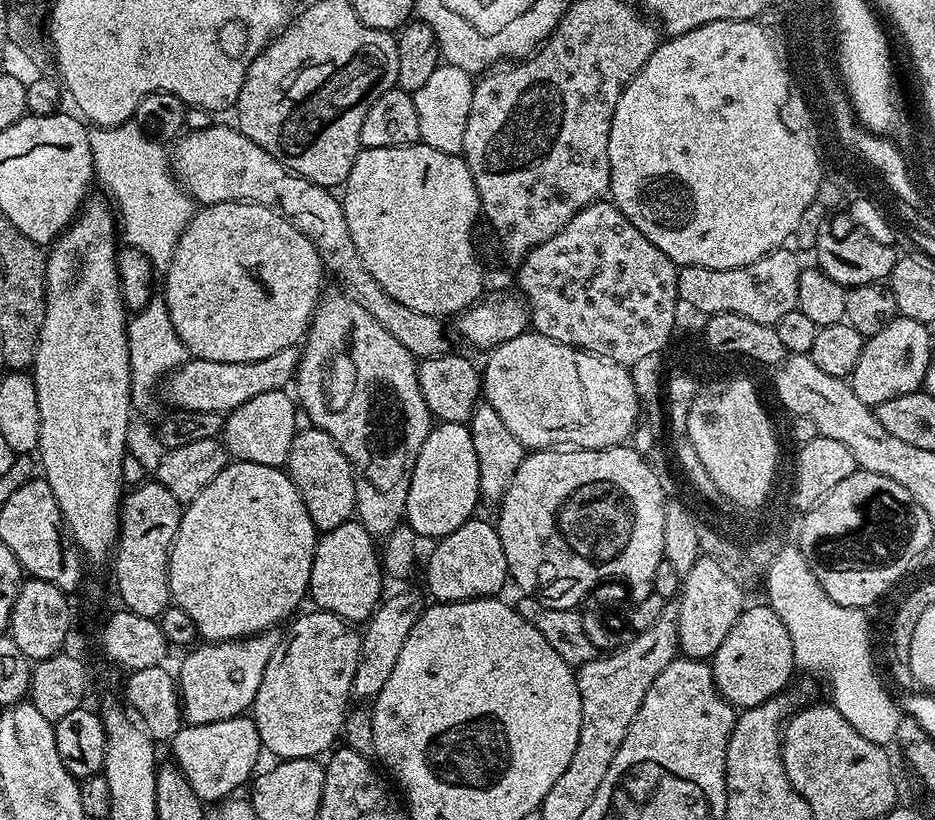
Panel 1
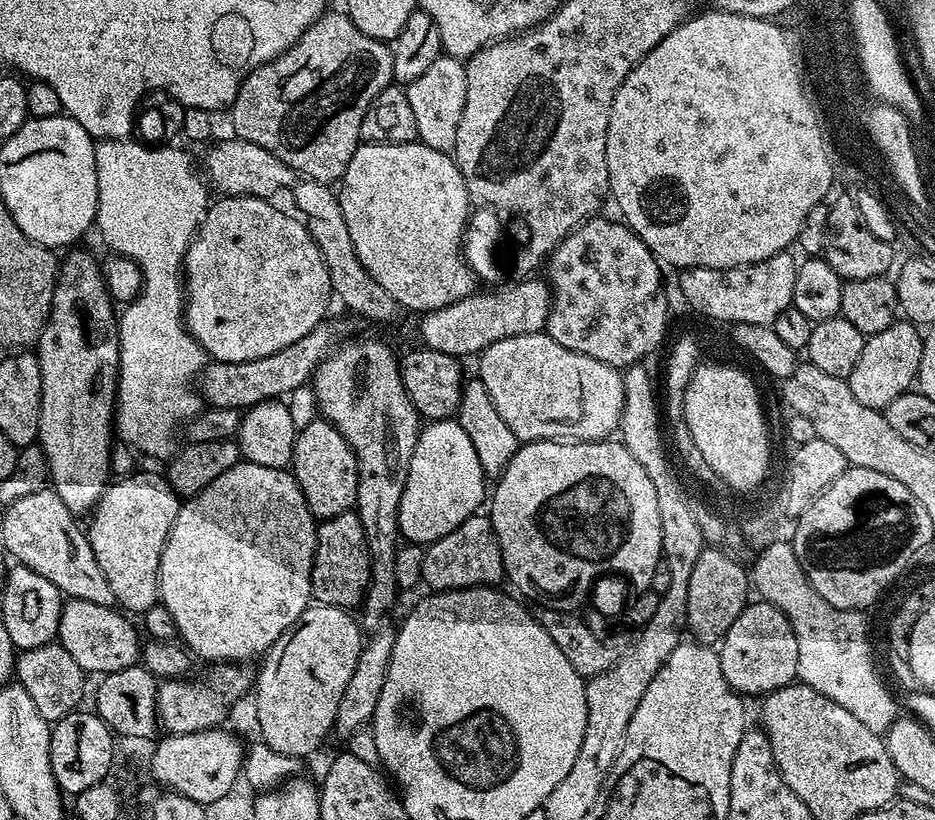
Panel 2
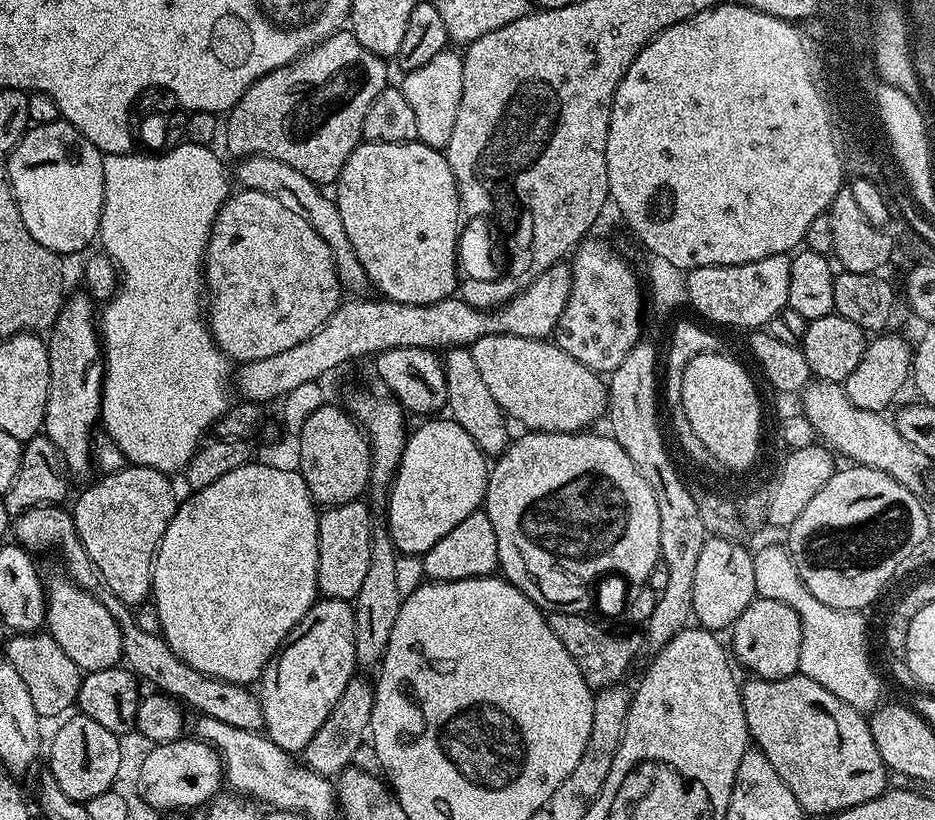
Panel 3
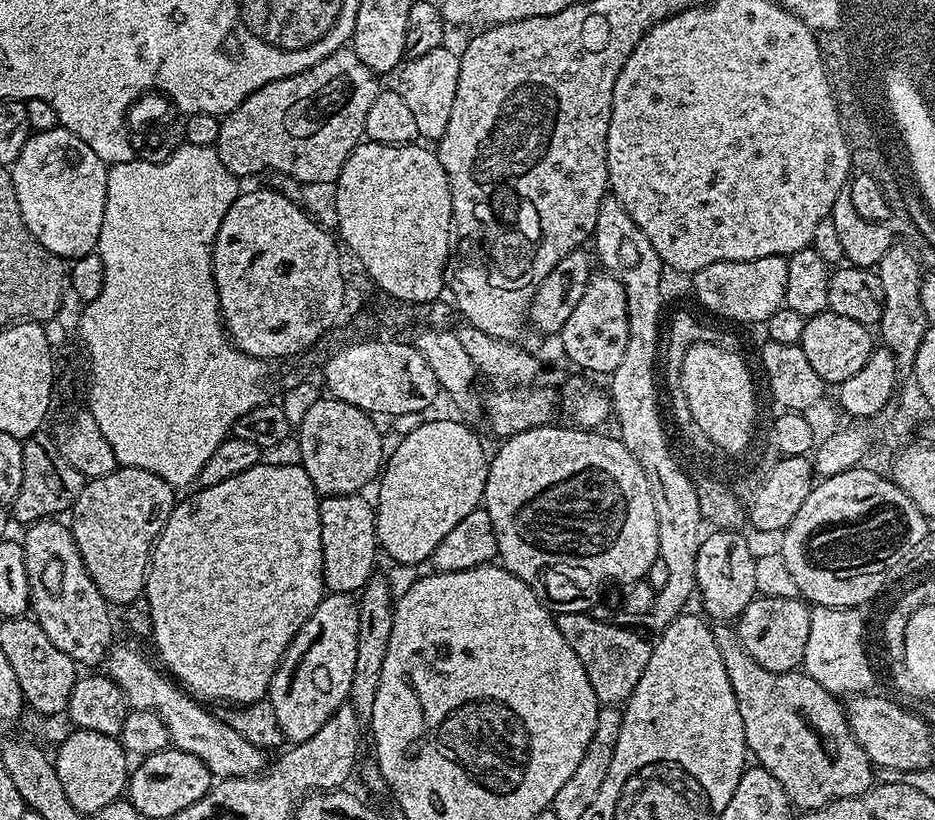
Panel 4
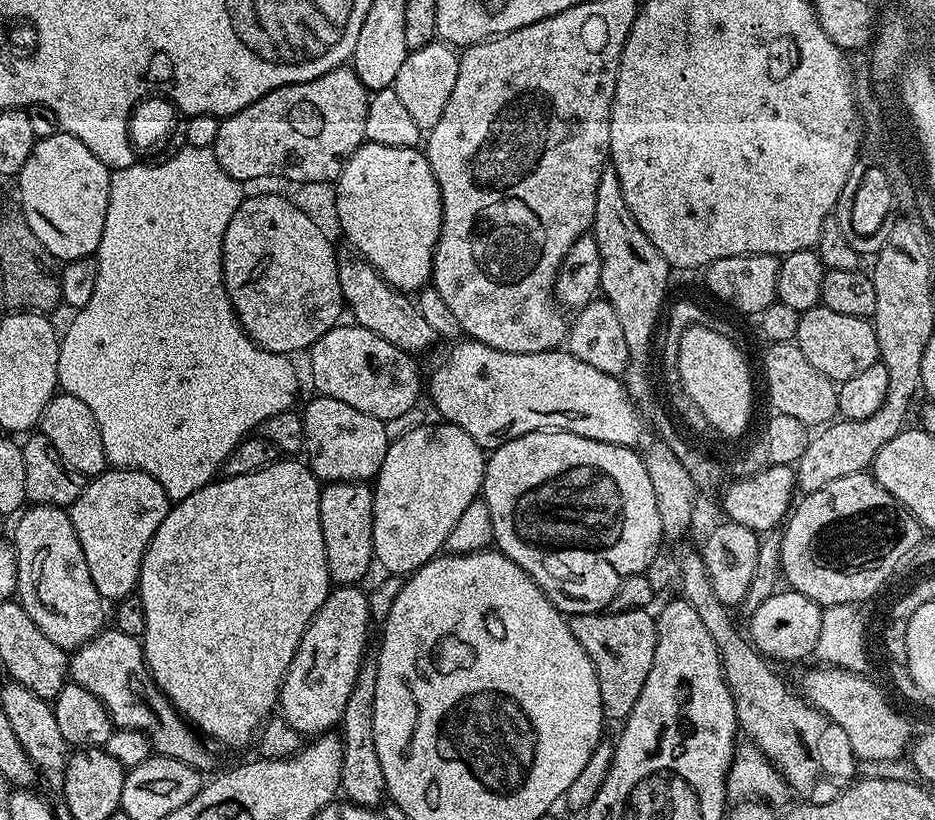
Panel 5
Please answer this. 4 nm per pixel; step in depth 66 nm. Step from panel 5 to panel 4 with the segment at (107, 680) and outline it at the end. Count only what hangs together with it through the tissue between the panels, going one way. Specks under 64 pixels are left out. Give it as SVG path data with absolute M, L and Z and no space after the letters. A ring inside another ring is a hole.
M113 647L106 657L107 664L106 675L122 690L127 707L137 712L156 712L158 718L162 718L166 726L171 747L182 750L186 754L194 754L208 767L210 774L217 781L228 780L232 776L258 776L264 771L266 767L265 749L254 746L254 742L246 742L246 738L242 738L242 734L238 734L238 730L234 730L234 726L230 726L227 719L220 717L219 720L214 713L207 712L204 709L207 707L201 701L185 692L177 681L165 675L155 663L150 664L138 649Z

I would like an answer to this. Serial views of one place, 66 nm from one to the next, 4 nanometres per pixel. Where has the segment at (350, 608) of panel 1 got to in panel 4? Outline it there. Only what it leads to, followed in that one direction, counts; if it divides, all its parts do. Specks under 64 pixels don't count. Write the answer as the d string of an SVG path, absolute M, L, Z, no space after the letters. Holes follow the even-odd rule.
M355 492L345 496L326 496L320 501L322 526L322 570L324 586L329 593L359 593L377 571L376 509L367 495Z

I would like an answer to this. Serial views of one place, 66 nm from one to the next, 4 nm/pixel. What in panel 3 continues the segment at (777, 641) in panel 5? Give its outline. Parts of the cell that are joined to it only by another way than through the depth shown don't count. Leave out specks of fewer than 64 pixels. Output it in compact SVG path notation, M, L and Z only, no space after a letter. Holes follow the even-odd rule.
M757 598L750 602L750 606L746 606L746 610L742 610L742 614L732 625L730 629L732 635L732 648L730 644L730 652L734 657L735 663L740 664L753 677L762 680L777 680L778 678L786 678L787 676L795 676L800 671L800 659L802 658L802 622L798 618L798 614L794 614L794 610L790 610L790 606L786 606L786 602L774 602L774 598Z

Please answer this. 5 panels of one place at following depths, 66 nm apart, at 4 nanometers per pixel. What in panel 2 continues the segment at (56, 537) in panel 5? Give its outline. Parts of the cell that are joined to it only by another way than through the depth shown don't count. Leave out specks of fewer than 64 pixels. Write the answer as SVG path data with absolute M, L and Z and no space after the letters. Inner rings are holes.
M69 599L60 611L58 642L74 662L78 662L85 674L92 674L95 668L116 668L126 670L141 659L141 633L128 620L123 611L115 607L94 606L94 602Z

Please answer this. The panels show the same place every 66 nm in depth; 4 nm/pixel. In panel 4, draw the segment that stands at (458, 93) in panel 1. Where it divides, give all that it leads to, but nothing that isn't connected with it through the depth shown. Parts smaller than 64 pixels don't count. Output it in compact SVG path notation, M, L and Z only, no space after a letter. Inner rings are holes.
M448 46L430 50L430 54L422 54L422 58L405 59L395 77L394 91L406 102L406 107L418 125L420 140L439 142L442 134L446 134L446 126L450 123L450 109L454 106L454 90L458 90L460 81L460 57Z

